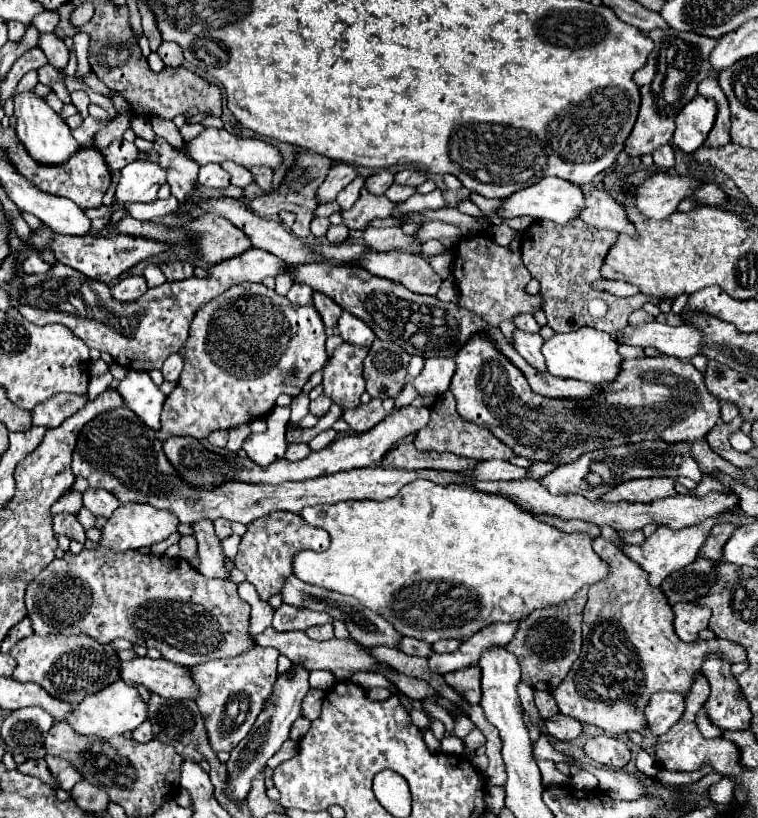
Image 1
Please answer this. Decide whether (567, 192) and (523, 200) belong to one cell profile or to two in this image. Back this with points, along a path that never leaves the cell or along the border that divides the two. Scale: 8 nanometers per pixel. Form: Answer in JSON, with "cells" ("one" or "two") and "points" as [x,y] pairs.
{"cells":"one","points":[[545,199]]}

